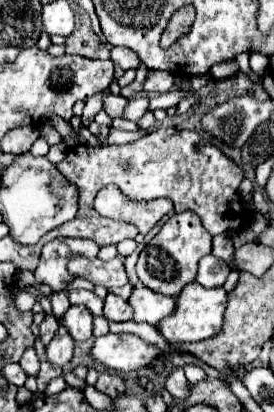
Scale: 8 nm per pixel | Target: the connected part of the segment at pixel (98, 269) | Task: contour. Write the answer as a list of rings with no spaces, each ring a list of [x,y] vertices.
[[[76,256],[70,260],[70,272],[74,272],[80,278],[86,278],[98,286],[104,288],[114,288],[114,286],[124,286],[128,284],[128,274],[124,270],[124,260],[116,256],[110,262],[102,262],[98,258],[84,258]]]

